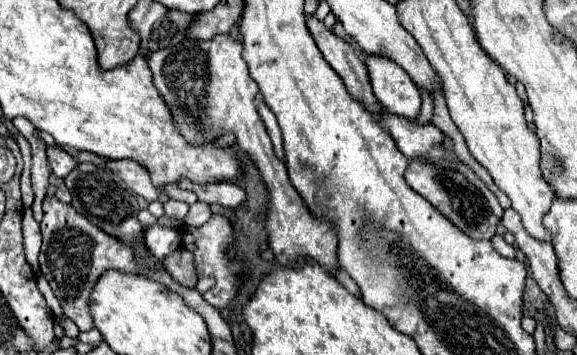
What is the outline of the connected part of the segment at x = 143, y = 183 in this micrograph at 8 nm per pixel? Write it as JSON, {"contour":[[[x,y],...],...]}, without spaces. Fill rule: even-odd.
{"contour":[[[104,160],[104,168],[114,172],[134,194],[142,196],[146,202],[158,198],[160,188],[150,182],[150,172],[134,160]]]}

